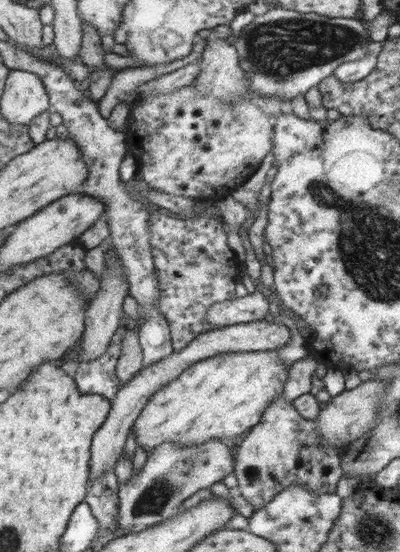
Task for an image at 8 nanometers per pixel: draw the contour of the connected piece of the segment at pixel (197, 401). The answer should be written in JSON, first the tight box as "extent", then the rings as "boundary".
{"extent":[132,350,288,454],"boundary":[[[275,350],[226,352],[190,364],[168,384],[160,386],[148,401],[134,421],[132,433],[136,446],[150,454],[160,444],[174,446],[198,446],[208,440],[231,440],[259,424],[260,417],[268,409],[272,399],[283,393],[288,365],[283,365]]]}

